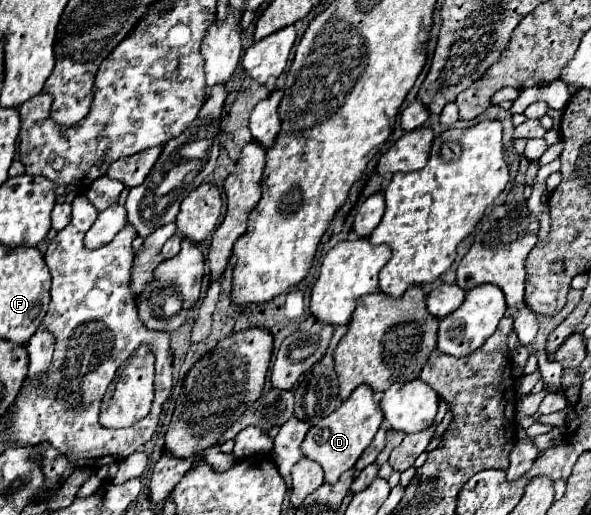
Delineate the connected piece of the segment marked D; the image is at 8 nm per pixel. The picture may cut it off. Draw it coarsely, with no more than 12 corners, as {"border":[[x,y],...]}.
{"border":[[361,385],[309,429],[301,451],[325,483],[353,469],[383,421]]}

